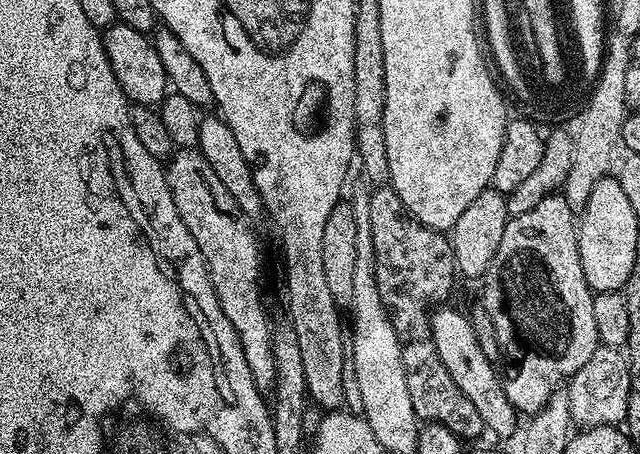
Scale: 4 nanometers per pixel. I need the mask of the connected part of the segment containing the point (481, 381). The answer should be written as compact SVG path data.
M439 305L431 312L431 336L433 345L437 345L437 357L441 357L441 367L449 369L449 377L457 384L457 389L473 401L473 409L481 413L481 421L488 432L495 435L511 435L515 431L517 410L510 403L503 388L500 372L495 372L491 359L485 348L479 344L479 335L475 327L451 305Z

